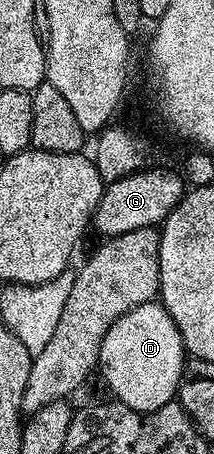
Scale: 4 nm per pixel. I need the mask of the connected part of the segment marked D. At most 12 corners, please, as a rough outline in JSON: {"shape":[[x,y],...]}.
{"shape":[[156,300],[124,313],[99,373],[120,404],[154,413],[187,364]]}

